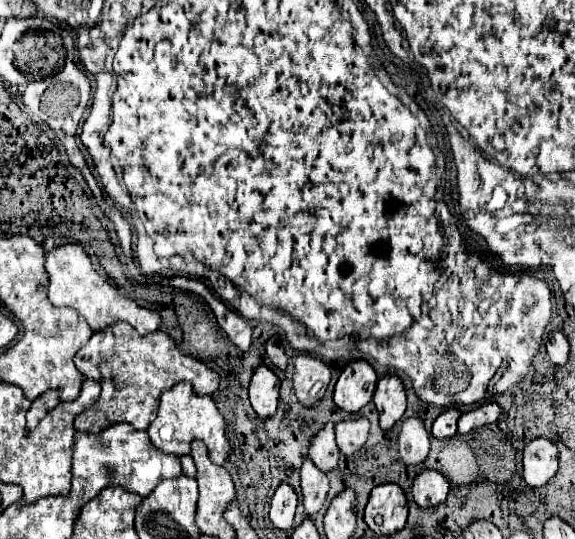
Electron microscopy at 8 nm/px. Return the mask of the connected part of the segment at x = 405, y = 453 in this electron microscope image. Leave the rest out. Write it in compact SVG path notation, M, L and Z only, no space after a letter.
M409 417L399 433L399 453L407 465L421 465L429 453L429 433L423 419Z

